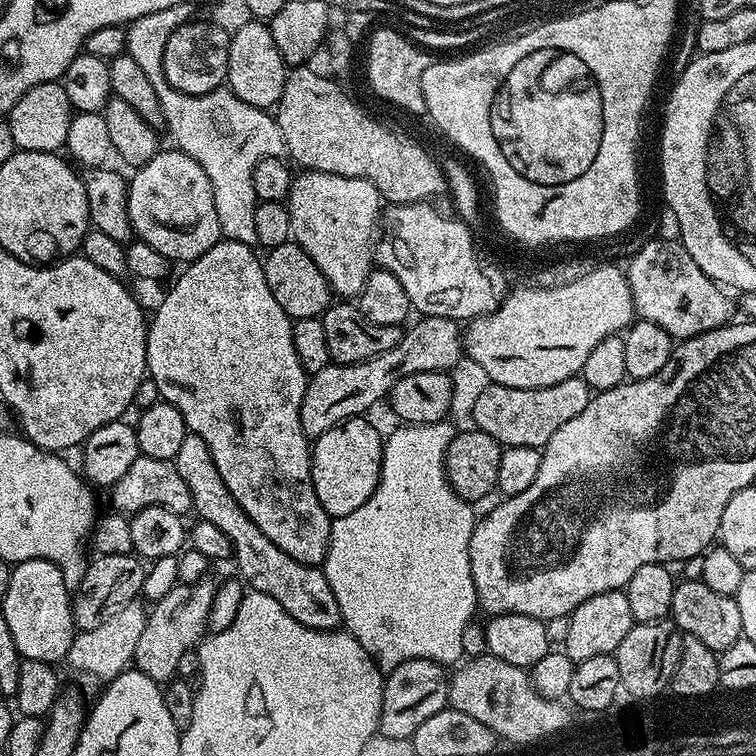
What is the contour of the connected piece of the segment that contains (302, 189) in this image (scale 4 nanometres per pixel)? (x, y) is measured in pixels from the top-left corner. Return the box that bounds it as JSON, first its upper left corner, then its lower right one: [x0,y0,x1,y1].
[286,170,382,297]

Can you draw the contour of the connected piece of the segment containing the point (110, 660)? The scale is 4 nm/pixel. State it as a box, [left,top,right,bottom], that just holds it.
[66,599,149,682]

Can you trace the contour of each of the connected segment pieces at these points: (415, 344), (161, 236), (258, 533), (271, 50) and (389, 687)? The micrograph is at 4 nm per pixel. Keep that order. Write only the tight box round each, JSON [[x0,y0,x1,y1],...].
[[300,316,465,437],[128,150,222,262],[174,432,342,632],[226,18,289,110],[378,658,449,738]]

